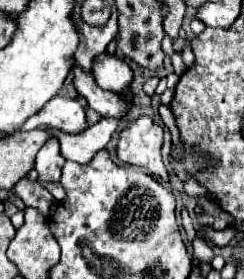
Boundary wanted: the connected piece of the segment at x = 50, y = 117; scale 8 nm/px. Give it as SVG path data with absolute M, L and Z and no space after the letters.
M54 96L42 112L34 114L26 124L24 130L40 128L40 126L50 126L68 134L78 134L86 128L86 114L84 108L76 98L64 98L64 96Z

